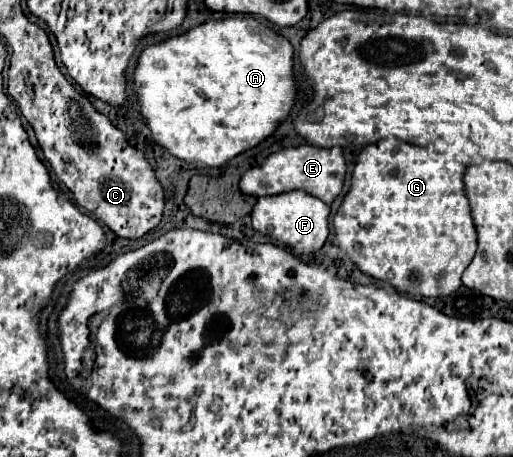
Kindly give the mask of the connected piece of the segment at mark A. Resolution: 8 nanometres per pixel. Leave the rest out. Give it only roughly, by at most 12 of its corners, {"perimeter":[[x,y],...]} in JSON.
{"perimeter":[[254,16],[146,46],[154,142],[218,168],[298,98],[292,44]]}

